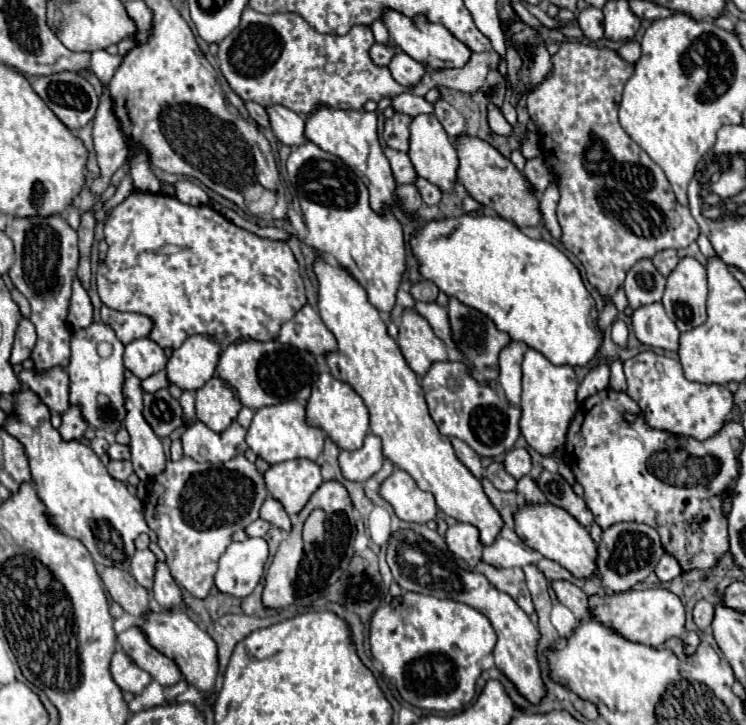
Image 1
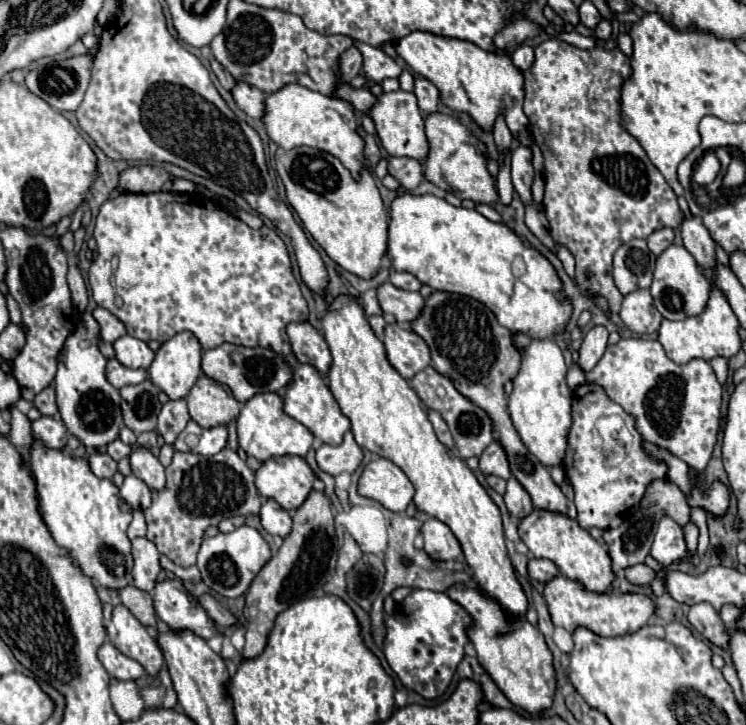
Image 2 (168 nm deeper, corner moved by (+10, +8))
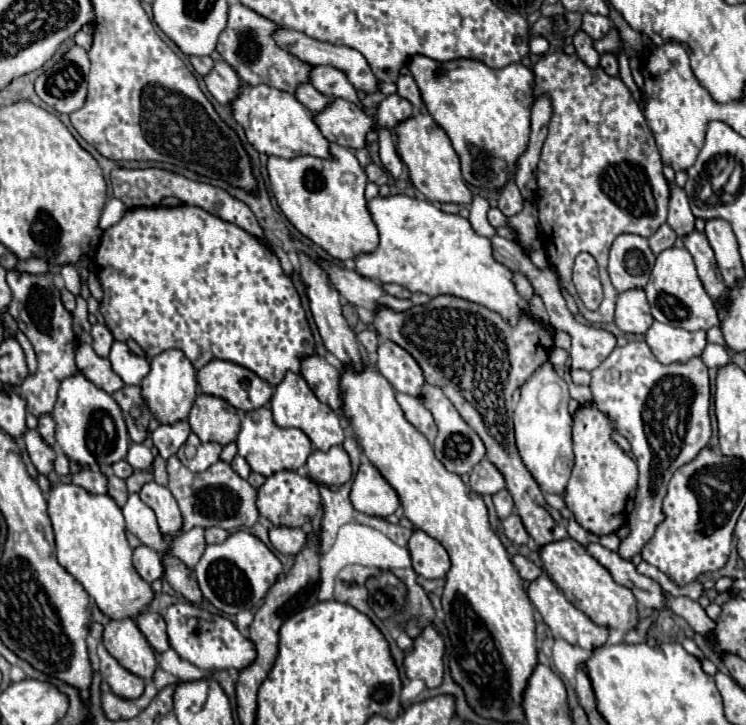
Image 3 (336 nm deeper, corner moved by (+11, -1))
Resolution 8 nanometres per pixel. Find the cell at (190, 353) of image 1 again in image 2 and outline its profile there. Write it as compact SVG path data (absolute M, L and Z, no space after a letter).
M182 331L162 343L156 351L154 361L148 367L150 381L170 399L184 399L200 377L200 359L202 347L198 339L192 333Z

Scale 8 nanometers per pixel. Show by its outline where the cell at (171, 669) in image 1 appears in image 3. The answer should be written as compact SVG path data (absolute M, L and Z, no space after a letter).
M111 620L103 632L103 646L117 662L143 680L151 680L157 668L155 652L137 628L135 620Z

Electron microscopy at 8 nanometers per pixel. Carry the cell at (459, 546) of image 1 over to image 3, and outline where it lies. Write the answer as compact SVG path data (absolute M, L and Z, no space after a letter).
M423 530L413 532L409 540L409 552L413 560L413 570L419 576L423 578L445 578L447 576L451 568L449 554L441 546L441 542L431 538L427 532Z

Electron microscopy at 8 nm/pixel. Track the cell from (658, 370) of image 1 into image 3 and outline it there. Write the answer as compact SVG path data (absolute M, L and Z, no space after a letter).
M629 342L623 348L615 348L609 358L591 372L591 394L593 402L601 412L607 412L615 430L625 436L633 448L639 466L639 488L635 496L635 508L629 516L629 536L619 544L619 556L629 560L635 554L641 554L647 542L653 538L657 526L665 520L663 500L667 496L667 484L673 472L695 460L703 448L709 446L711 440L711 388L709 388L709 372L701 358L689 360L689 364L661 364L645 342Z

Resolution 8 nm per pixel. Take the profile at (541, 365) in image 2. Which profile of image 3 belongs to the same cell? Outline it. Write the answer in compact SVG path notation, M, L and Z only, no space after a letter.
M547 360L521 386L521 398L519 398L519 404L517 404L515 414L513 414L515 440L517 440L519 456L523 458L523 464L533 474L533 478L537 480L539 488L543 492L563 494L563 490L567 486L567 480L571 476L571 468L573 468L573 448L571 448L571 414L569 414L567 406L569 406L569 388L567 388L567 382L563 378L559 378L559 374L555 372L553 364Z

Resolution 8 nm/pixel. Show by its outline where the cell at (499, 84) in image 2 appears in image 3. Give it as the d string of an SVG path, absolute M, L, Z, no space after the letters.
M415 54L409 60L427 112L447 132L461 158L463 178L471 186L501 188L511 176L517 156L529 142L529 116L533 106L533 72L523 64L489 68L479 60L459 58L447 64Z

